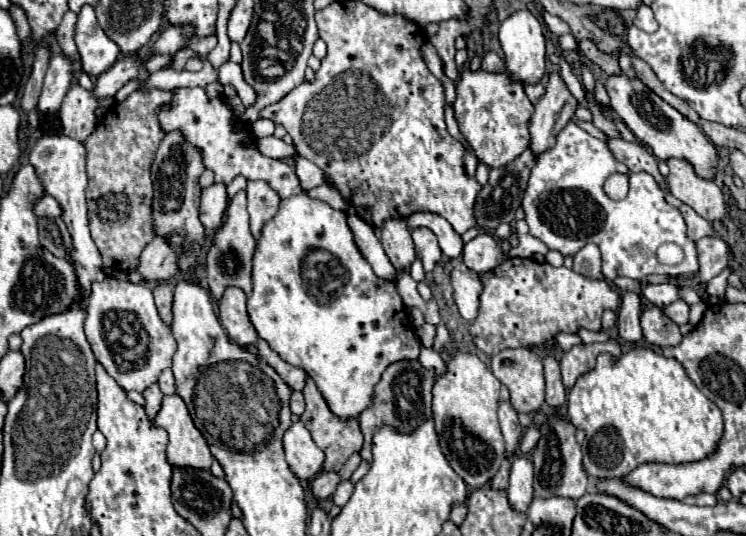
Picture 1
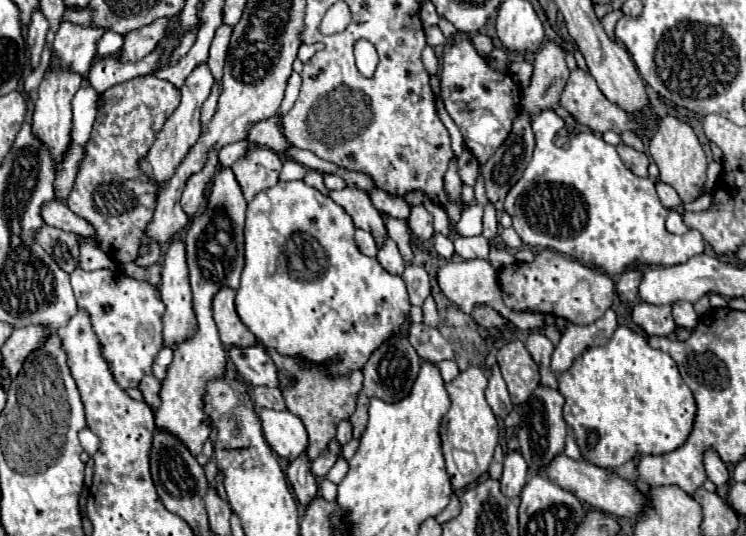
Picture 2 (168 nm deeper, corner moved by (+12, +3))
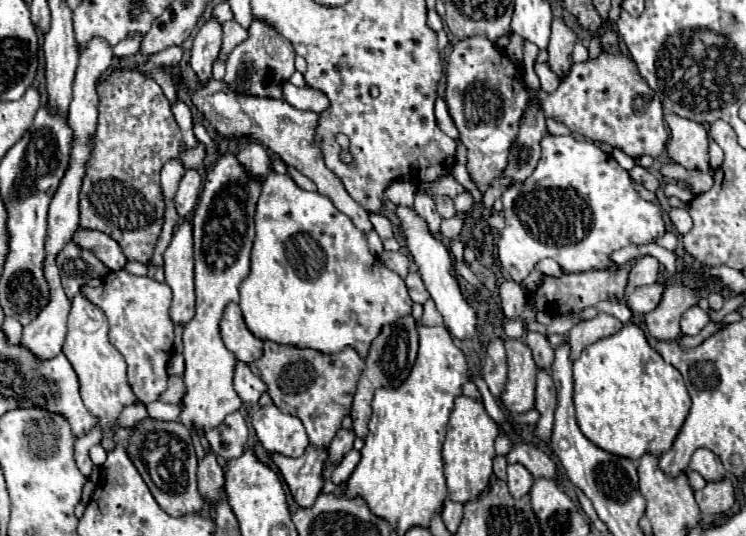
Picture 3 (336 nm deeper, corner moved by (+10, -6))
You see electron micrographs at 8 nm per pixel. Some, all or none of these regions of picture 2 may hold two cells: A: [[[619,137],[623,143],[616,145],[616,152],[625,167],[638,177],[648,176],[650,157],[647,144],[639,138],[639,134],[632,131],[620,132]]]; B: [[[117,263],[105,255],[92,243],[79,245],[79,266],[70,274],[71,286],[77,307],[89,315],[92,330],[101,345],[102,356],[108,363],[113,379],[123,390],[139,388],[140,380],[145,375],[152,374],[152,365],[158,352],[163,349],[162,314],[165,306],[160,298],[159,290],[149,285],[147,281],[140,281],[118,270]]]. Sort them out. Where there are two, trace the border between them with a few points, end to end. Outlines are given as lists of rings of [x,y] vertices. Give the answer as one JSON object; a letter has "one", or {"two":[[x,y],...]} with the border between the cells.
{"A":{"two":[[623,144],[627,144],[641,152],[646,152]]},"B":{"two":[[78,266],[85,270],[96,270],[98,268],[117,270]]}}

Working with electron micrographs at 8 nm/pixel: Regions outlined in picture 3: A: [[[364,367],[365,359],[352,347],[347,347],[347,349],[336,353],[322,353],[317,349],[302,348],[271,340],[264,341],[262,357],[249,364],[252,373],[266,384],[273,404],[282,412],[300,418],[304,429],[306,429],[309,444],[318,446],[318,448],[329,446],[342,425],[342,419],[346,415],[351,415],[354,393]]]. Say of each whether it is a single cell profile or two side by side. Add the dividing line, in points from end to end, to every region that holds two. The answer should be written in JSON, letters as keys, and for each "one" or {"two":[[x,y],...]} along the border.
{"A":"one"}

